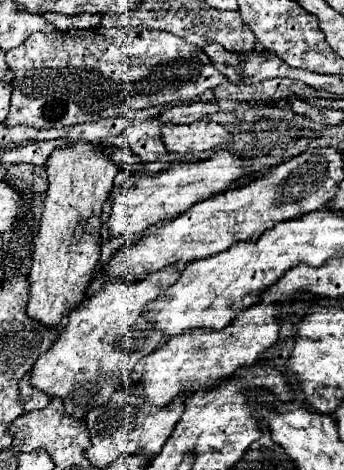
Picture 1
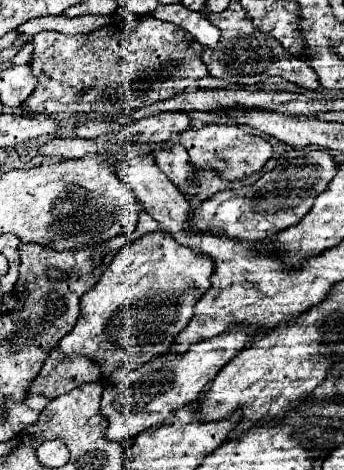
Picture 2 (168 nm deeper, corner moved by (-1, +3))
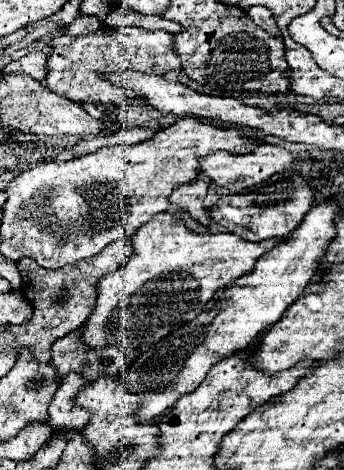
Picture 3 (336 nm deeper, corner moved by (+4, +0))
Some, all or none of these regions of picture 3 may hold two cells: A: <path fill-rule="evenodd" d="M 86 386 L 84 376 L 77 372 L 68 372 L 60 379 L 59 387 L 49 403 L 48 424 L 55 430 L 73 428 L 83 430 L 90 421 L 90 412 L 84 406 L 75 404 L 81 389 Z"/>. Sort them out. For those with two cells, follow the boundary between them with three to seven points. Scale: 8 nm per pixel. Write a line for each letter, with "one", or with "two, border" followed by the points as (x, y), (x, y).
A: one

